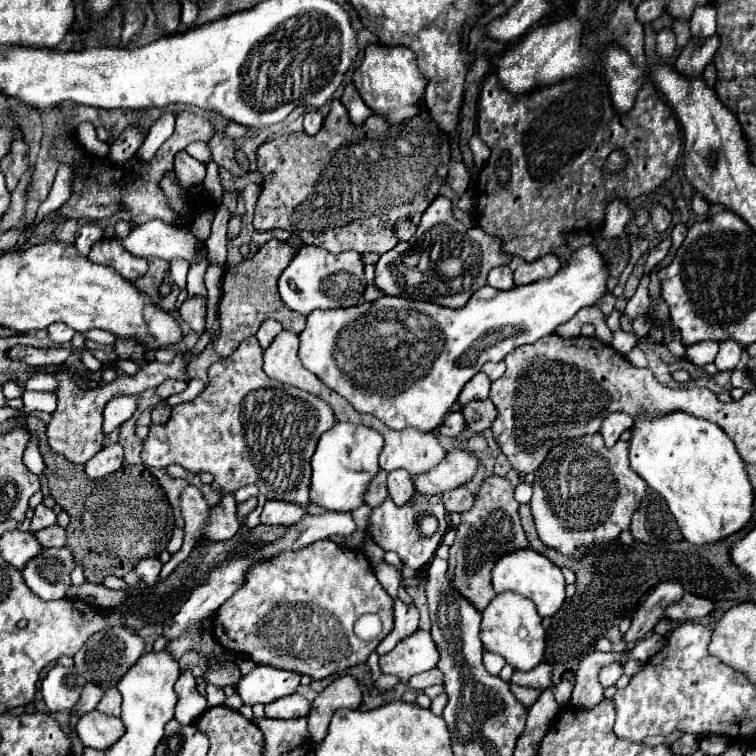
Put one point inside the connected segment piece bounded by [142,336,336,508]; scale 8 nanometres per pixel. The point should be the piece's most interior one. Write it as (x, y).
(245, 428)

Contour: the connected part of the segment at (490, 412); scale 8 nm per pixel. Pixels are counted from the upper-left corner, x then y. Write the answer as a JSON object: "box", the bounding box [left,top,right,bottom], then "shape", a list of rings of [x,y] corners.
{"box":[460,400,496,432],"shape":[[[472,400],[470,404],[460,408],[468,430],[472,432],[482,432],[486,428],[492,426],[494,418],[496,418],[496,408],[492,404],[492,400]]]}

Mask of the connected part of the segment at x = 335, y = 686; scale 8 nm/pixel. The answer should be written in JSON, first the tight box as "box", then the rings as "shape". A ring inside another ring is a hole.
{"box":[308,676,362,744],"shape":[[[354,676],[336,678],[312,702],[312,710],[308,714],[308,730],[312,742],[320,744],[324,740],[330,718],[338,708],[358,708],[360,702],[362,702],[362,692],[358,680]]]}

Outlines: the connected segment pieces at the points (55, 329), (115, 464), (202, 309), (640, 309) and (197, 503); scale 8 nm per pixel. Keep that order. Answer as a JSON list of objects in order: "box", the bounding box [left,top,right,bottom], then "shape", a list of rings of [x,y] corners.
[{"box":[48,322,76,346],"shape":[[[56,322],[56,324],[52,324],[52,326],[48,328],[48,338],[50,338],[56,346],[62,346],[62,344],[70,342],[74,334],[76,334],[76,332],[74,332],[70,326],[62,324],[62,322]]]},{"box":[86,442,122,480],"shape":[[[116,442],[116,444],[104,446],[96,456],[92,456],[86,462],[86,476],[92,480],[98,480],[116,472],[118,468],[122,468],[122,446]]]},{"box":[180,296,206,334],"shape":[[[192,296],[186,298],[180,306],[180,316],[184,322],[188,322],[198,334],[204,332],[204,320],[206,320],[206,298],[204,296]]]},{"box":[624,276,650,320],"shape":[[[644,276],[640,280],[640,286],[636,290],[636,294],[630,298],[630,302],[626,304],[624,308],[624,316],[628,316],[630,320],[638,318],[638,316],[644,316],[648,306],[650,306],[650,298],[648,298],[648,284],[650,284],[650,278]]]},{"box":[160,486,210,580],"shape":[[[186,486],[180,492],[180,508],[182,508],[182,518],[184,518],[184,546],[180,552],[176,552],[168,564],[162,566],[160,572],[160,580],[168,578],[168,574],[182,562],[188,558],[190,550],[194,548],[194,544],[200,540],[202,536],[202,528],[206,526],[206,516],[210,512],[210,506],[206,506],[204,494],[202,490],[194,488],[194,486]]]}]

